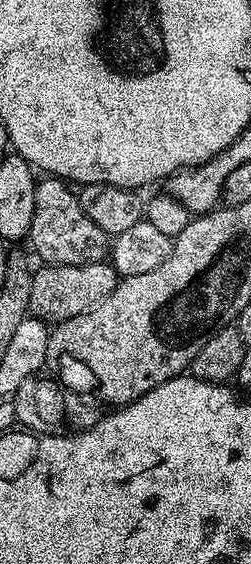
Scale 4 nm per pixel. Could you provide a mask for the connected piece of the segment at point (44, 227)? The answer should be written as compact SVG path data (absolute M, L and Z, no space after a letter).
M44 178L36 185L34 218L30 222L27 239L41 256L45 265L98 264L109 255L110 238L82 210L79 195L71 192L69 185L59 178Z

